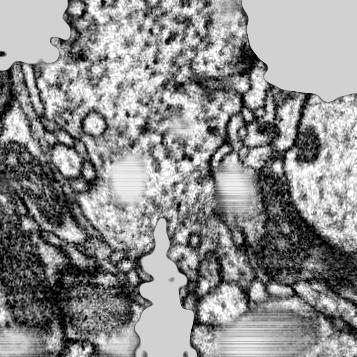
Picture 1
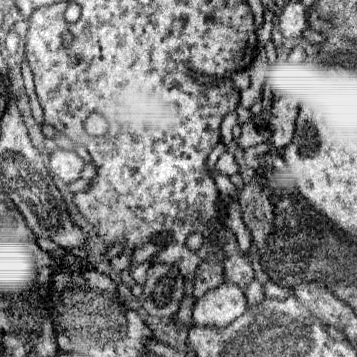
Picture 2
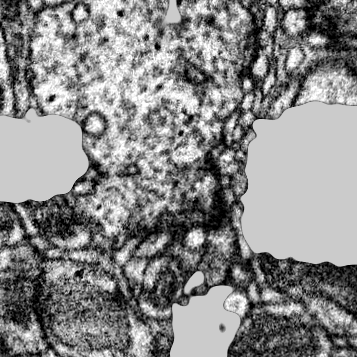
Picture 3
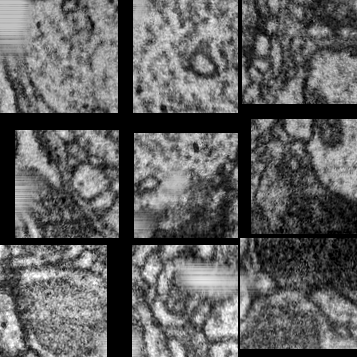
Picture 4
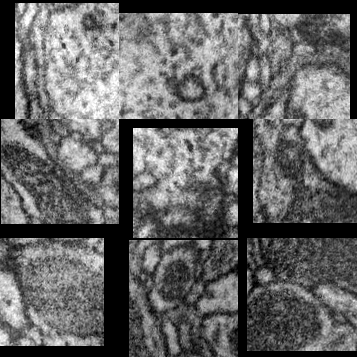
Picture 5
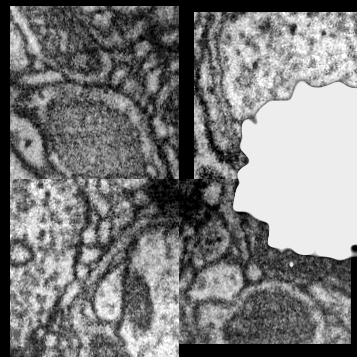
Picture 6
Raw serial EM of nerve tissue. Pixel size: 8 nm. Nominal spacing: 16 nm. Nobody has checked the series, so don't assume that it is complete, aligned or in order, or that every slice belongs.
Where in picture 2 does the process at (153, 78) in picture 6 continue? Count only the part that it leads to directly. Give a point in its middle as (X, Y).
(138, 271)

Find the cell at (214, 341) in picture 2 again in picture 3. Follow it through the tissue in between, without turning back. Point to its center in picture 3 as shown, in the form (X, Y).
(280, 354)

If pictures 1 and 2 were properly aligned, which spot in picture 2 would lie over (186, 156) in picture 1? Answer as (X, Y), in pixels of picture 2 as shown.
(184, 153)

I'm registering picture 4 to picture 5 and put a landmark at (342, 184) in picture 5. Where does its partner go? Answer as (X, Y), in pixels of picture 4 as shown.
(342, 192)

